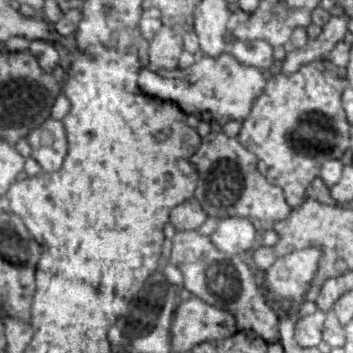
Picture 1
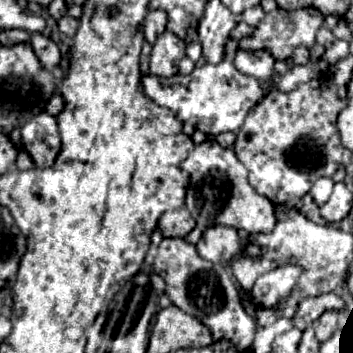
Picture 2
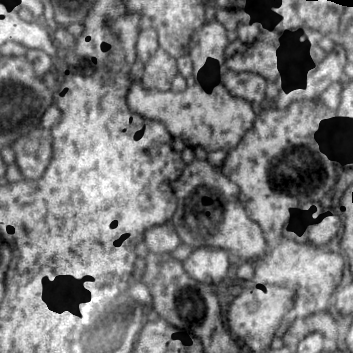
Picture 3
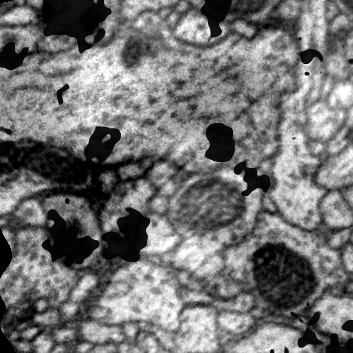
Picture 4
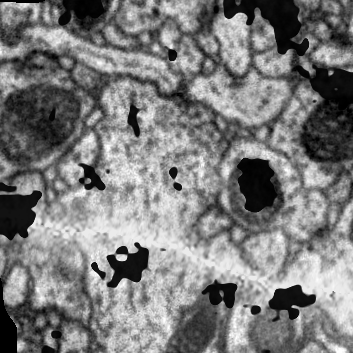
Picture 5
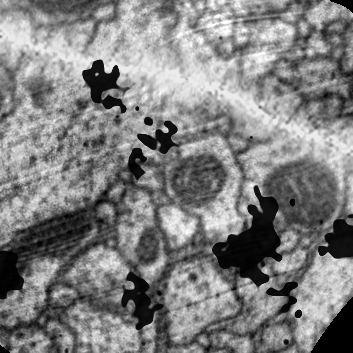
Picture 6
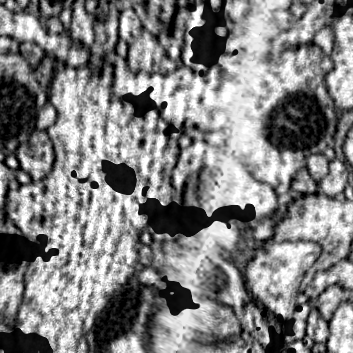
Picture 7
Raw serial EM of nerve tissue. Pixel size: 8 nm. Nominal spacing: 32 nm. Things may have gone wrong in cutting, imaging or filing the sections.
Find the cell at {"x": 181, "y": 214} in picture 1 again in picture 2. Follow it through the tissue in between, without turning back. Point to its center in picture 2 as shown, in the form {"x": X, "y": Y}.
{"x": 175, "y": 224}

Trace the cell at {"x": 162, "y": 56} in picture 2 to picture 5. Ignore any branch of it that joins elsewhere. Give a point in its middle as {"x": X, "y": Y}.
{"x": 187, "y": 60}

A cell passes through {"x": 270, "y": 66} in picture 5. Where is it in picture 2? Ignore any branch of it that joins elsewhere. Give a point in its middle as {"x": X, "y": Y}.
{"x": 259, "y": 64}

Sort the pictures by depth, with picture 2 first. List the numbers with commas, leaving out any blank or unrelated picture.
2, 1, 3, 7, 6, 4, 5

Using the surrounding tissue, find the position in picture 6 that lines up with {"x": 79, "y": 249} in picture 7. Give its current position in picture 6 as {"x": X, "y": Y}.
{"x": 55, "y": 142}

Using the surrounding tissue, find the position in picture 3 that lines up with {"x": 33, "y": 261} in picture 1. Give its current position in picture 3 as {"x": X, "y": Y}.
{"x": 5, "y": 266}

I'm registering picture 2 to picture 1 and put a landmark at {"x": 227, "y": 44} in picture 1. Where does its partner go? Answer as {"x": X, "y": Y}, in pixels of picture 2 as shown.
{"x": 229, "y": 55}

